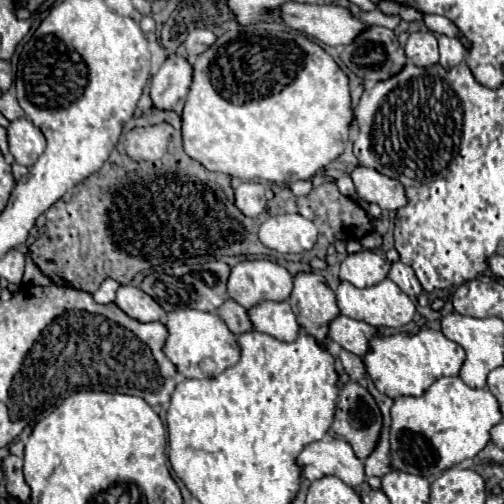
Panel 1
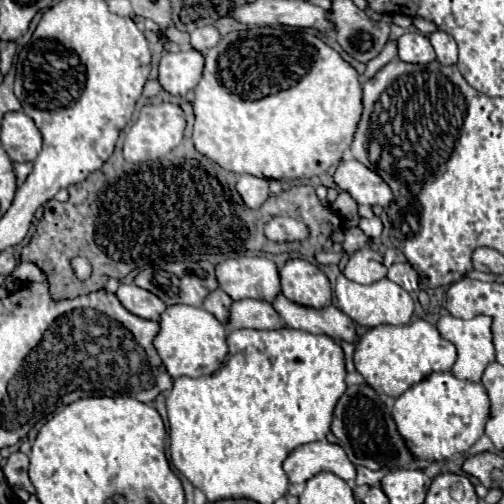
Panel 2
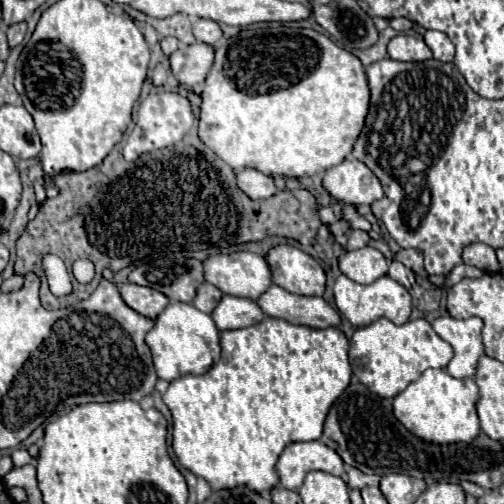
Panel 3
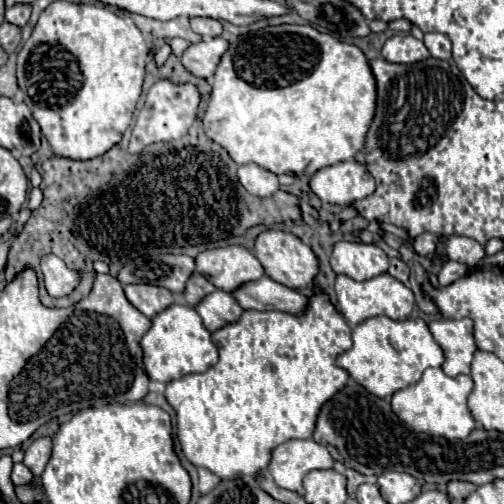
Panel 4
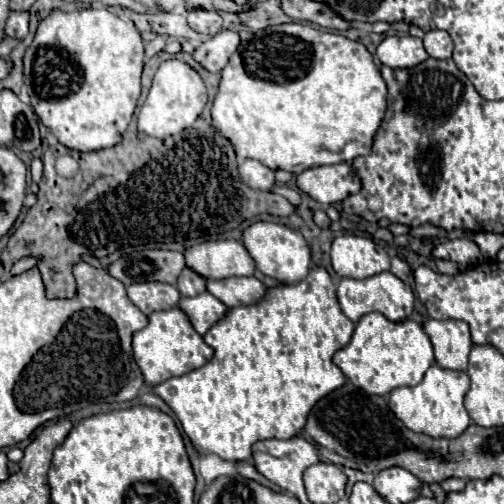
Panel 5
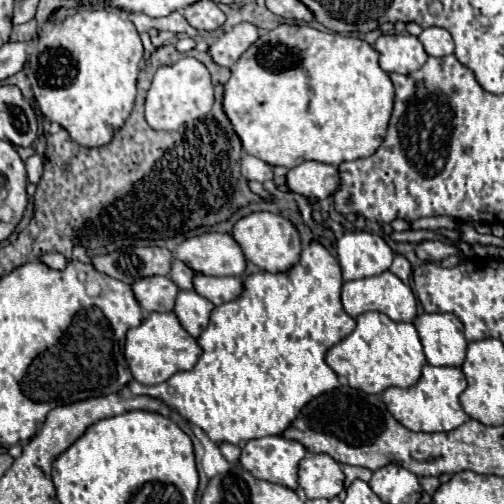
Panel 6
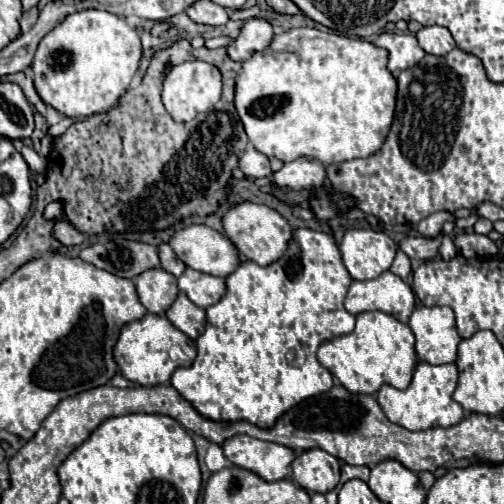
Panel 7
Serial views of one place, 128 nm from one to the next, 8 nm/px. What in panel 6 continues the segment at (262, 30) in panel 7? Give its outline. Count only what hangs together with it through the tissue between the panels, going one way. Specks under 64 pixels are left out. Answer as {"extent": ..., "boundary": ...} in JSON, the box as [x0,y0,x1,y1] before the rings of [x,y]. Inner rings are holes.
{"extent":[208,22,258,68],"boundary":[[[242,22],[242,24],[236,24],[230,32],[216,38],[210,44],[208,52],[214,60],[214,64],[232,68],[232,64],[236,64],[240,54],[246,52],[250,48],[250,44],[256,42],[256,36],[258,36],[258,28],[248,22]]]}

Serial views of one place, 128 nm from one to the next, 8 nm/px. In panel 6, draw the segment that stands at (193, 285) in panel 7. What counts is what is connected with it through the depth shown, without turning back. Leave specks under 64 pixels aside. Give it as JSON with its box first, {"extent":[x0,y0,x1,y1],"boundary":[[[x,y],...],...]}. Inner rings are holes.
{"extent":[194,274,244,306],"boundary":[[[196,274],[194,290],[200,296],[208,298],[214,306],[220,306],[224,302],[236,300],[244,292],[244,282],[242,278],[214,278],[214,276]]]}

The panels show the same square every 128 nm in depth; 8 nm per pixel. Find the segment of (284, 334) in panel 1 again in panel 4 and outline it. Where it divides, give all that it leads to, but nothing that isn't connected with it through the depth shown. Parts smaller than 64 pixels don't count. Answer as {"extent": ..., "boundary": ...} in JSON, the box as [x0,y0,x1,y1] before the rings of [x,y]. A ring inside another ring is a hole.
{"extent":[196,290,244,332],"boundary":[[[216,290],[216,292],[212,292],[212,296],[206,296],[196,306],[196,312],[202,316],[204,326],[210,332],[216,332],[218,328],[224,328],[232,322],[238,322],[244,308],[236,302],[236,298],[232,294]]]}

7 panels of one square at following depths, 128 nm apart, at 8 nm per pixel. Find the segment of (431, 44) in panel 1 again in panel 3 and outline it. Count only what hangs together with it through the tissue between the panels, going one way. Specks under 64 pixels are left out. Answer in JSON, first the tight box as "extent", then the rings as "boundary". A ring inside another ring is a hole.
{"extent":[388,34,432,62],"boundary":[[[398,34],[388,44],[388,56],[402,62],[424,62],[432,58],[432,50],[426,46],[422,36]]]}

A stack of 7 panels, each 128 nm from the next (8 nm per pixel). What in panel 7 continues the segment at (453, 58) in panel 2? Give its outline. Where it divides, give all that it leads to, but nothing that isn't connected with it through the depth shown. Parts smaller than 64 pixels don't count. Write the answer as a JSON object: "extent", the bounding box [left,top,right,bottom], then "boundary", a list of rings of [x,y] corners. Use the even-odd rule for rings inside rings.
{"extent":[416,26,454,56],"boundary":[[[426,26],[416,34],[420,46],[424,48],[424,52],[432,54],[432,56],[444,56],[450,50],[454,50],[454,38],[448,32],[448,28],[444,26]]]}

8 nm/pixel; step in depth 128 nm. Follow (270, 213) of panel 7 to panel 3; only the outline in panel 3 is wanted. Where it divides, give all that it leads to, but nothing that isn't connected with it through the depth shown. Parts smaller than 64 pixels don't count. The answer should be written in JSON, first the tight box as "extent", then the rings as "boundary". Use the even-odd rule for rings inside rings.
{"extent":[266,246,326,296],"boundary":[[[276,246],[266,256],[272,268],[274,284],[292,294],[322,296],[326,290],[326,274],[322,266],[294,246]]]}

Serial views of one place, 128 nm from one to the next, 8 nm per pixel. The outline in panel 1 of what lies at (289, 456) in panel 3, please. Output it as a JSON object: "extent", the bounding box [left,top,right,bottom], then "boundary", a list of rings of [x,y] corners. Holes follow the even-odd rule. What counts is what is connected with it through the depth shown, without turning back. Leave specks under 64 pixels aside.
{"extent":[298,438,366,486],"boundary":[[[340,438],[308,444],[298,456],[298,464],[308,480],[338,476],[348,486],[360,486],[366,480],[364,462],[354,454],[352,446]]]}

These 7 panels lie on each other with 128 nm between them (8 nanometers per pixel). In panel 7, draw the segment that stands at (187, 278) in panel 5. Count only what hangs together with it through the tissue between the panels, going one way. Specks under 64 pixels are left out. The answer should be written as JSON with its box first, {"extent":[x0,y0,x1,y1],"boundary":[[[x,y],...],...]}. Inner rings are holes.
{"extent":[158,244,186,278],"boundary":[[[160,244],[158,250],[160,250],[160,264],[162,264],[162,268],[166,272],[174,274],[176,278],[180,278],[184,274],[184,270],[186,270],[186,264],[174,254],[174,250],[168,244]]]}

